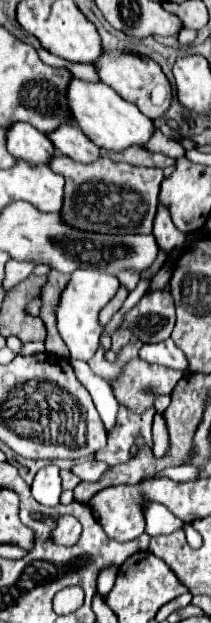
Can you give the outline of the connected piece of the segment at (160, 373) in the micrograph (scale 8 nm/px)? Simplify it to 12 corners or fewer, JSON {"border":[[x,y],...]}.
{"border":[[133,358],[115,378],[115,400],[141,414],[149,388],[171,394],[181,370]]}

